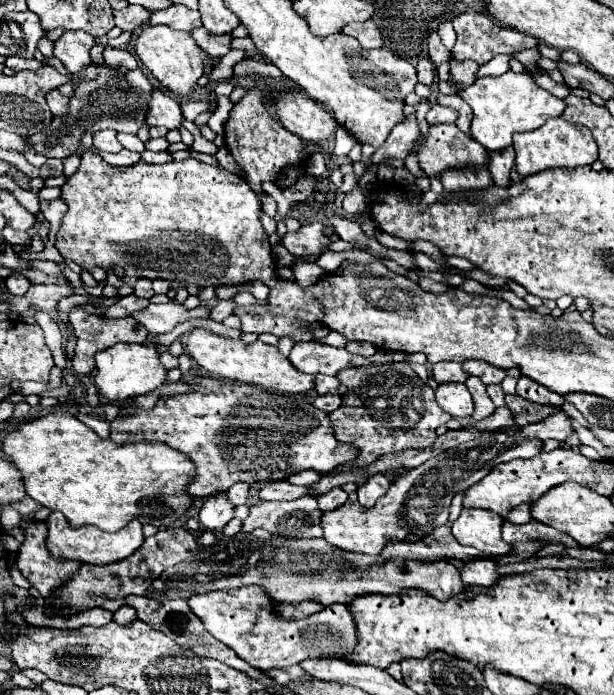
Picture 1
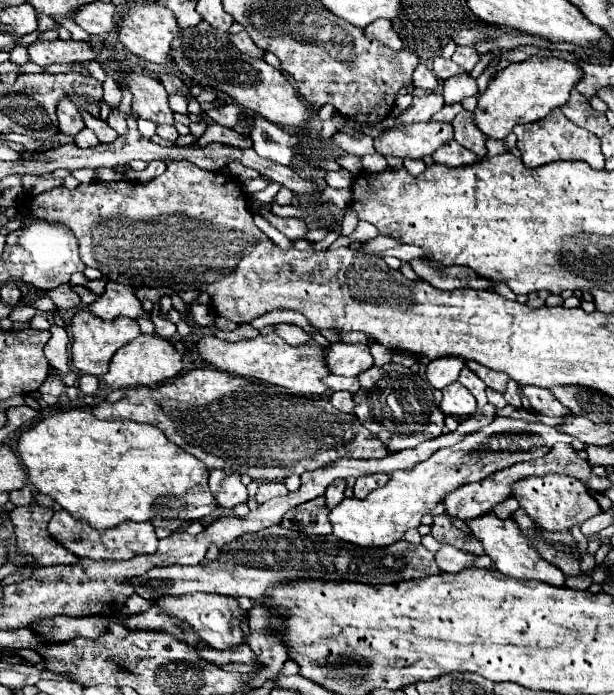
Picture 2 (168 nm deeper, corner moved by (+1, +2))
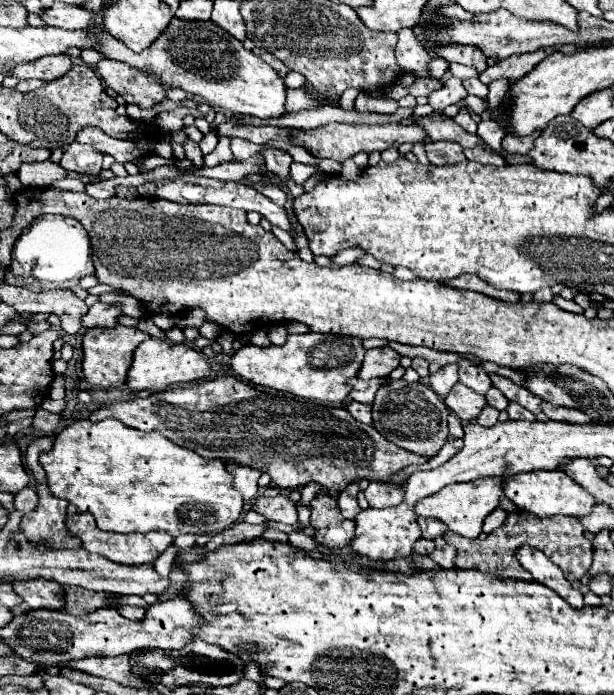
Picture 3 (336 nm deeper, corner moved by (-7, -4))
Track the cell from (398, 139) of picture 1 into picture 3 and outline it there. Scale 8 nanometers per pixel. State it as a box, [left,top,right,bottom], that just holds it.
[428,78,468,112]

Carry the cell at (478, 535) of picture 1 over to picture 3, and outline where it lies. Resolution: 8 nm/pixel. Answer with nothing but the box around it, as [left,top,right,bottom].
[514,544,584,608]

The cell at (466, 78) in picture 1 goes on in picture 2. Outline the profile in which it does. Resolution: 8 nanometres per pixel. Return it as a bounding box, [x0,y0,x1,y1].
[452,46,480,72]

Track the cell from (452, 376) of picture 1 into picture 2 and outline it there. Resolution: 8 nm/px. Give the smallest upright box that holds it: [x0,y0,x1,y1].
[426,358,466,390]

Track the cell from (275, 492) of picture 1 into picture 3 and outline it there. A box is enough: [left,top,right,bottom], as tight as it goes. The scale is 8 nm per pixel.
[252,496,298,524]

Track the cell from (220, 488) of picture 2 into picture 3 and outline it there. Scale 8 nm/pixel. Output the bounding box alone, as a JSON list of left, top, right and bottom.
[232,464,262,502]

